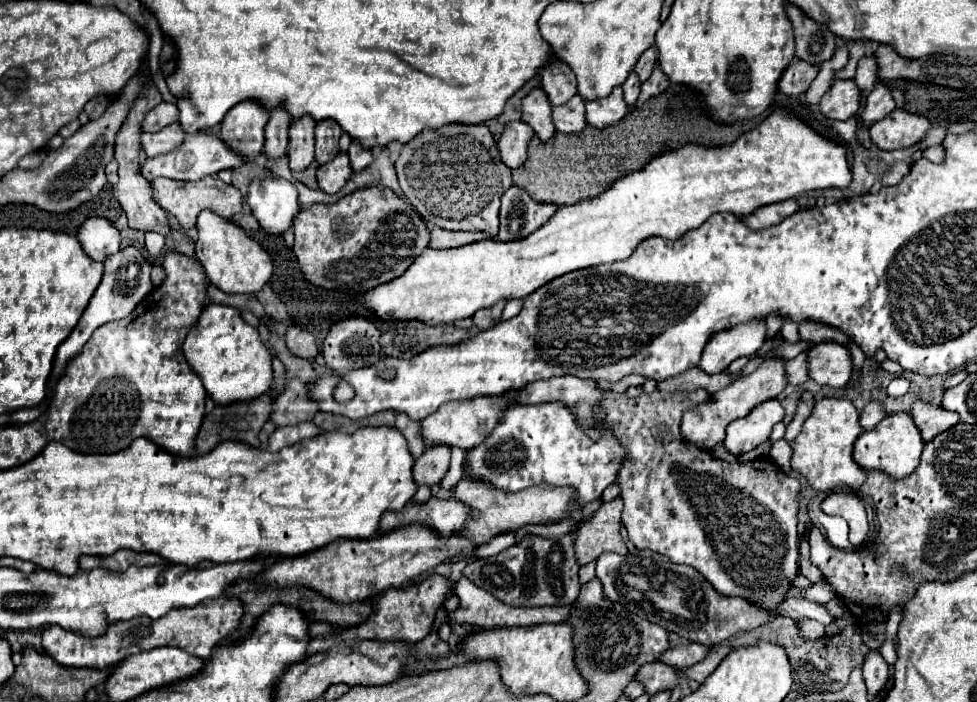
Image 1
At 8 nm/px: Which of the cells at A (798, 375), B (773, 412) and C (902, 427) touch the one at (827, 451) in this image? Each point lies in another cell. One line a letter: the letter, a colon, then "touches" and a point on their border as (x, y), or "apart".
A: apart
B: apart
C: touches (853, 455)

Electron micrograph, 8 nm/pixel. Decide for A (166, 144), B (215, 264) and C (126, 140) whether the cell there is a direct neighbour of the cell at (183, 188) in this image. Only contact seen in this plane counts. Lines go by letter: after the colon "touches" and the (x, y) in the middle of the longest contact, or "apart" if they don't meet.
A: apart
B: touches (213, 212)
C: touches (155, 199)

